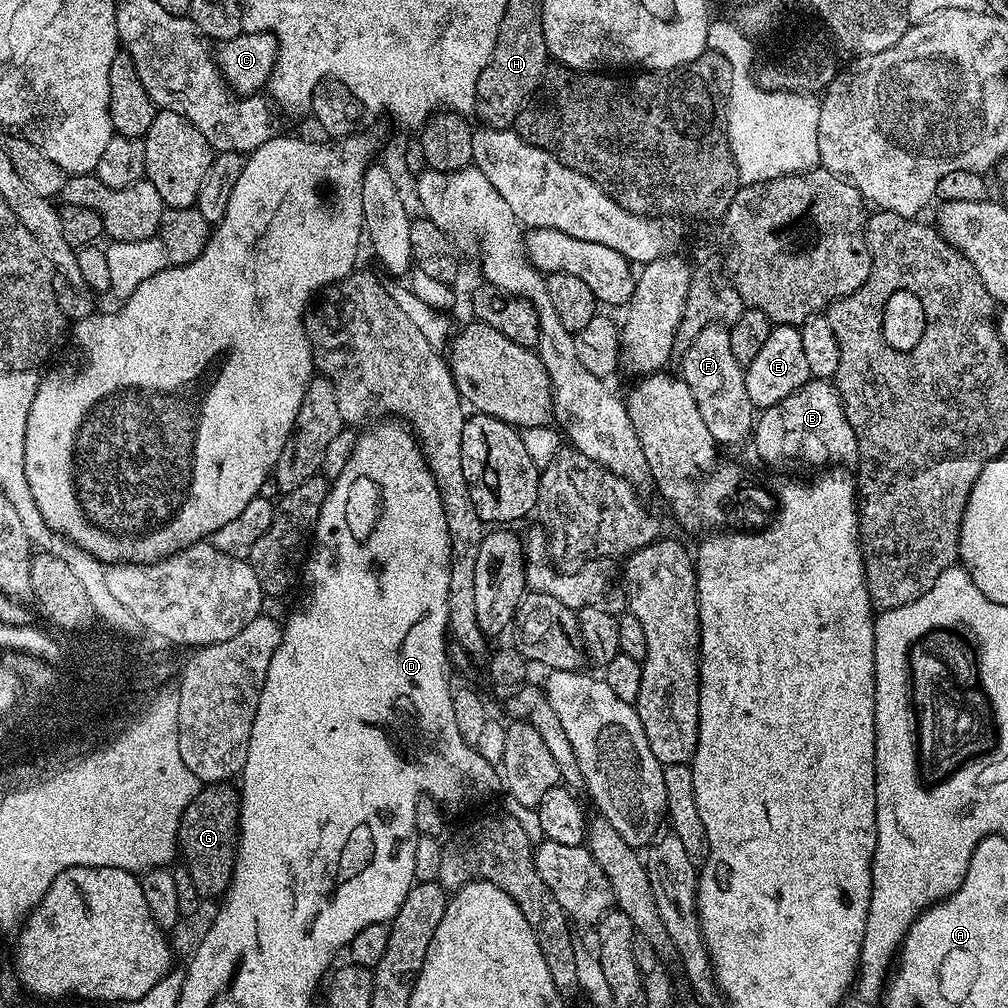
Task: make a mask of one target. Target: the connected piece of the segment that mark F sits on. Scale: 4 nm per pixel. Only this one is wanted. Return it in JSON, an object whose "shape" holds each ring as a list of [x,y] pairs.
{"shape":[[[723,323],[711,324],[690,342],[682,354],[684,372],[682,379],[690,386],[694,402],[698,402],[698,414],[706,422],[706,430],[716,440],[717,445],[740,444],[749,439],[754,427],[754,409],[750,394],[746,394],[745,369],[730,354],[730,334]]]}

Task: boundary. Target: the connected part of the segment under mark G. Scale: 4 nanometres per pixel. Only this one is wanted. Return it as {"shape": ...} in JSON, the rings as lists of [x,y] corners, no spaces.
{"shape":[[[231,783],[211,784],[206,787],[202,794],[198,794],[188,802],[184,811],[179,813],[180,825],[175,825],[175,843],[180,848],[180,856],[183,867],[187,868],[194,886],[200,891],[201,897],[223,897],[232,880],[232,871],[236,861],[236,844],[240,841],[240,797]]]}

